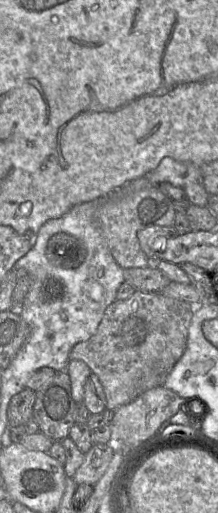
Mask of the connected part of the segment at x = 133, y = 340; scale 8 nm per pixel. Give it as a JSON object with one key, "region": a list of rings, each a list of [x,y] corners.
{"region":[[[135,292],[126,300],[114,301],[107,307],[96,333],[86,341],[79,342],[69,353],[70,360],[84,361],[103,387],[106,409],[115,411],[133,401],[143,392],[163,385],[166,374],[181,358],[187,346],[188,329],[195,312],[195,305],[166,297],[161,292]]]}

